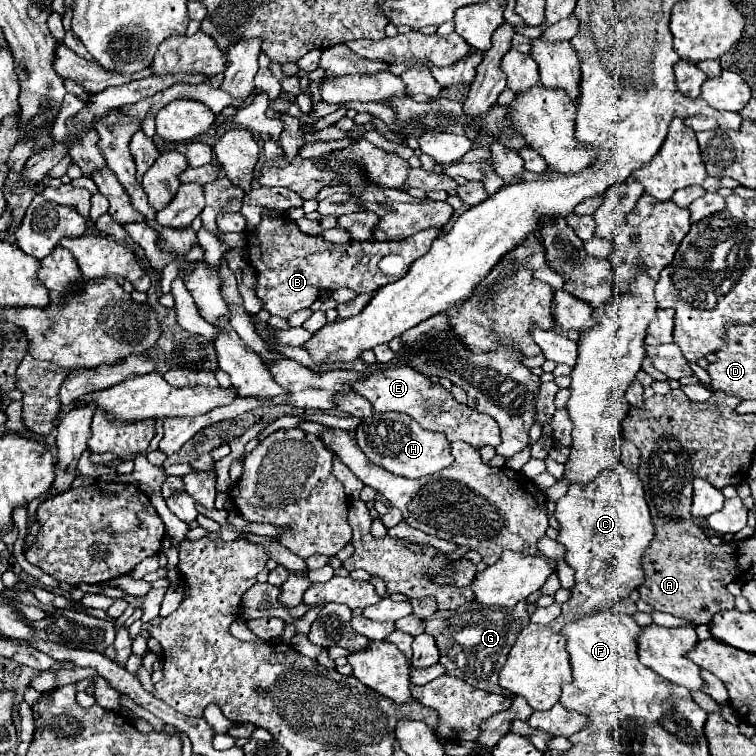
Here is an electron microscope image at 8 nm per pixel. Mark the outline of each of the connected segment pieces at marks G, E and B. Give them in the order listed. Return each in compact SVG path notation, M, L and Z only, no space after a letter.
M465 602L455 610L437 610L425 618L425 632L431 634L441 652L441 664L447 668L445 674L465 680L467 684L485 692L507 694L499 686L499 672L507 660L517 634L529 624L531 614L537 610L535 602L519 602L513 608L487 608L479 602Z
M257 316L253 318L253 326L255 332L265 340L265 344L273 350L279 352L285 358L291 358L295 362L299 362L301 366L307 366L309 370L317 370L321 372L329 372L329 370L357 370L357 372L365 372L365 378L361 378L361 382L357 382L357 386L353 386L355 394L367 398L373 406L373 412L405 412L411 418L415 418L419 422L421 428L425 430L435 430L435 432L443 432L447 436L449 442L467 442L473 448L481 448L481 446L499 446L501 438L499 438L499 426L497 422L493 422L493 418L489 418L487 414L479 414L477 410L459 404L451 392L447 392L441 384L433 384L427 376L415 372L409 366L391 366L391 368L381 368L379 372L373 372L373 364L365 364L361 358L357 358L357 362L343 362L341 366L317 366L317 362L313 362L313 358L309 358L309 352L305 350L305 346L285 346L285 344L277 344L273 338L273 330L267 326L267 322L259 320Z
M263 206L261 222L253 230L245 230L245 234L249 264L257 272L257 296L265 302L265 310L269 314L287 318L297 310L309 308L321 290L351 288L357 294L373 294L385 286L385 282L399 280L409 270L408 264L427 254L431 242L439 236L439 230L421 230L401 242L349 240L347 244L331 244L321 236L309 238L309 234L303 234L299 226L285 216L285 212Z

